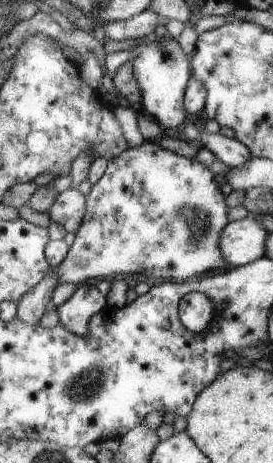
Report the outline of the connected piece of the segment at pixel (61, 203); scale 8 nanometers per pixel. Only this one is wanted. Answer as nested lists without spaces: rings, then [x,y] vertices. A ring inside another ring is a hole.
[[[68,188],[57,195],[47,216],[63,226],[67,233],[75,234],[83,222],[85,211],[86,196],[76,188]]]

